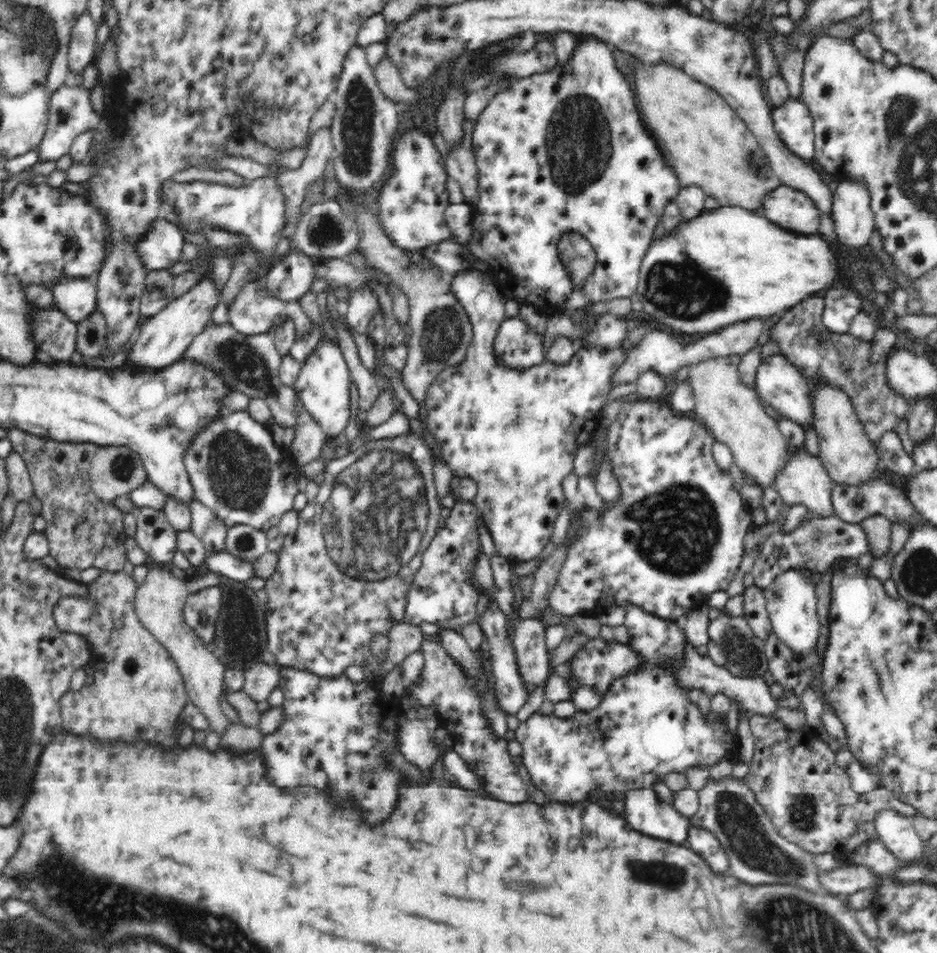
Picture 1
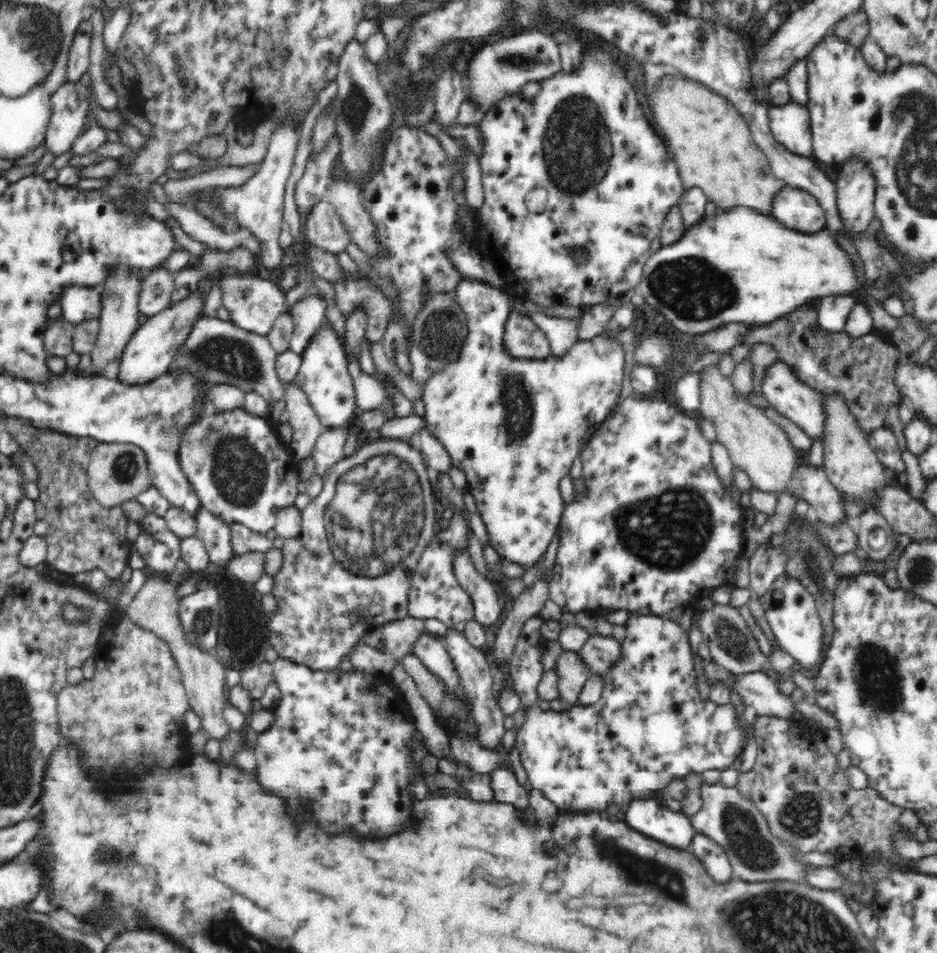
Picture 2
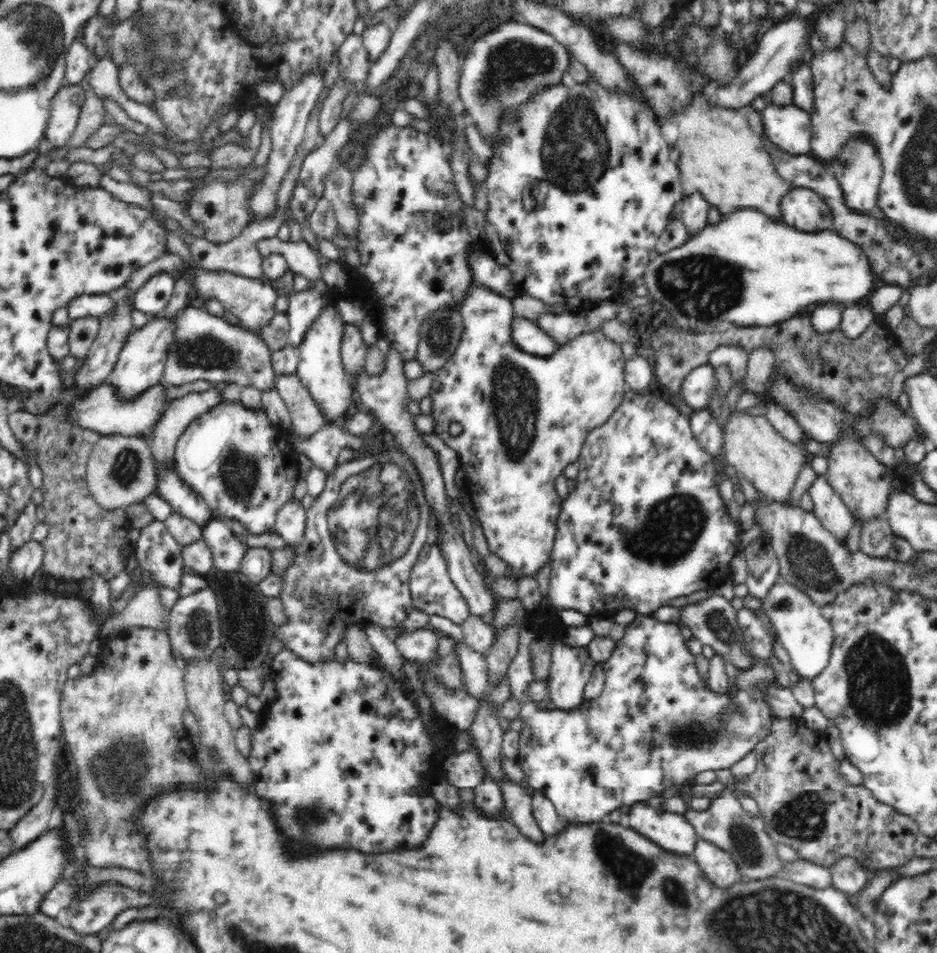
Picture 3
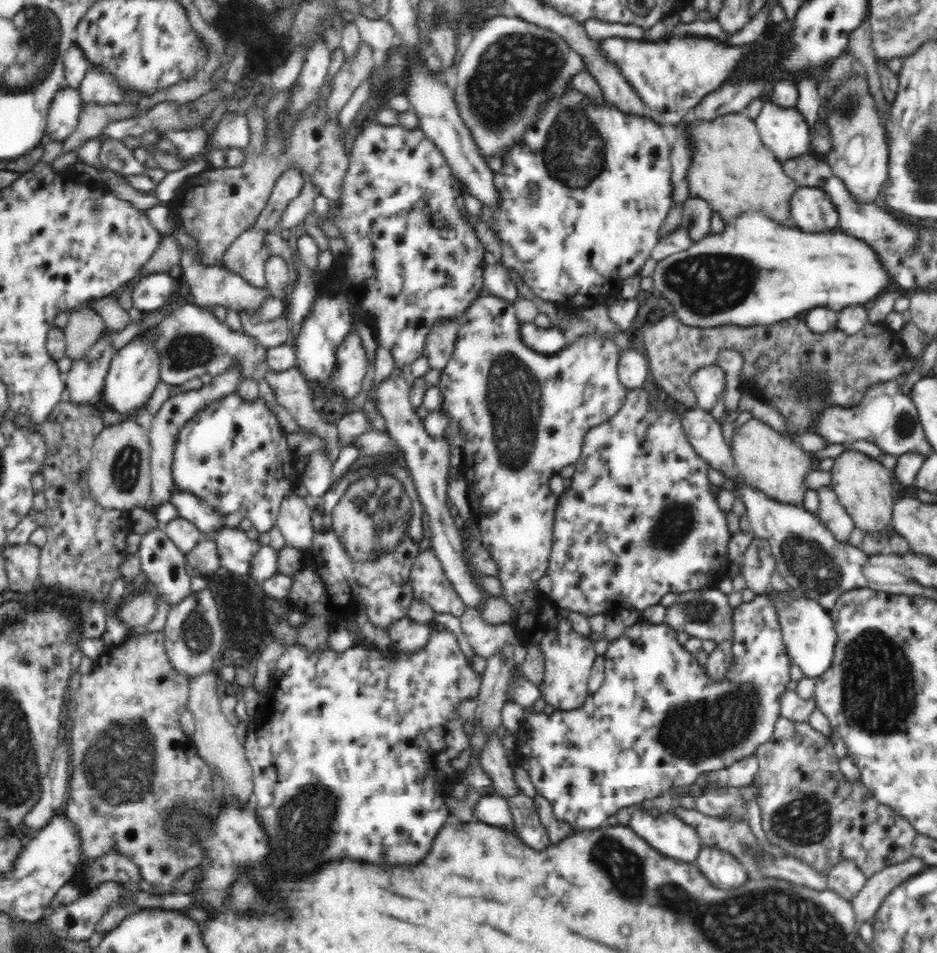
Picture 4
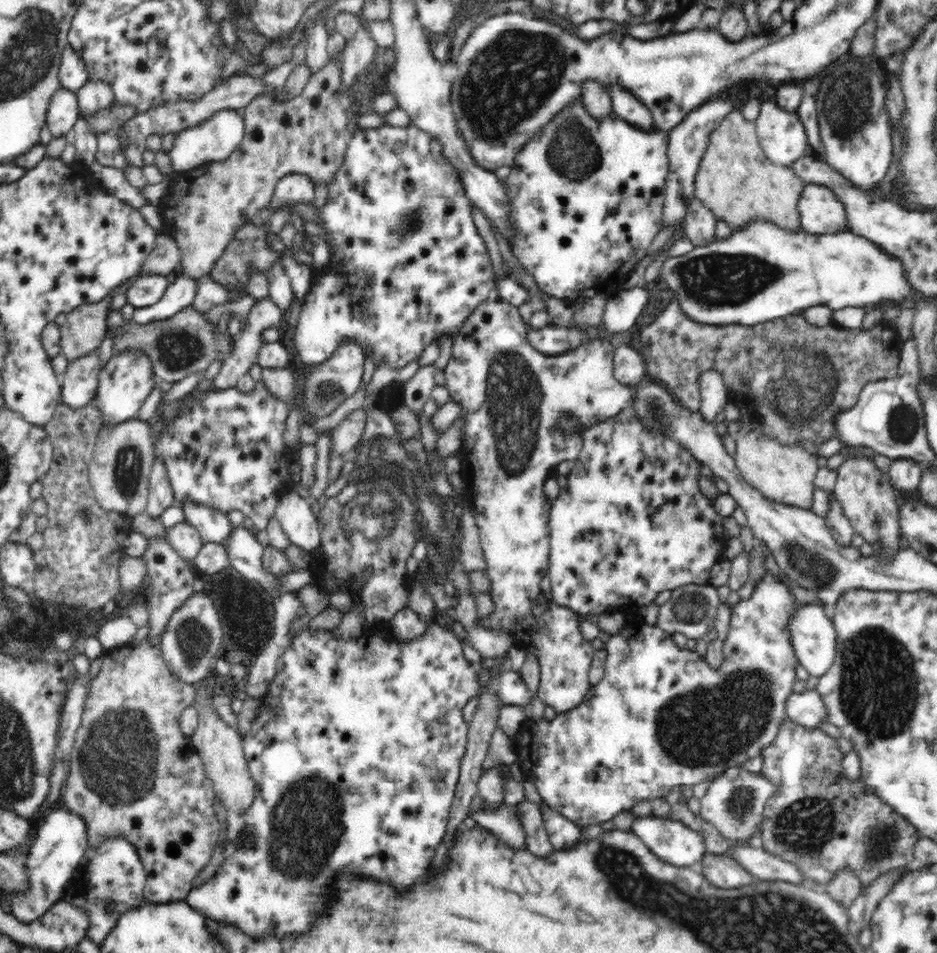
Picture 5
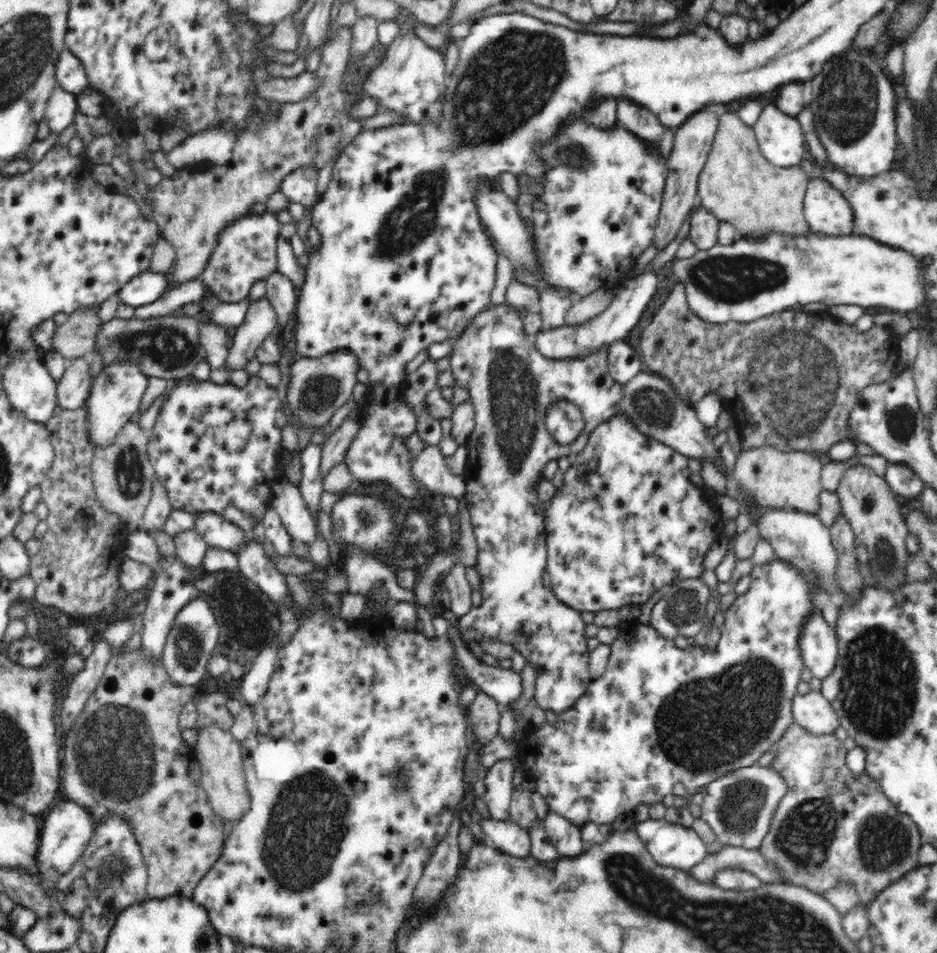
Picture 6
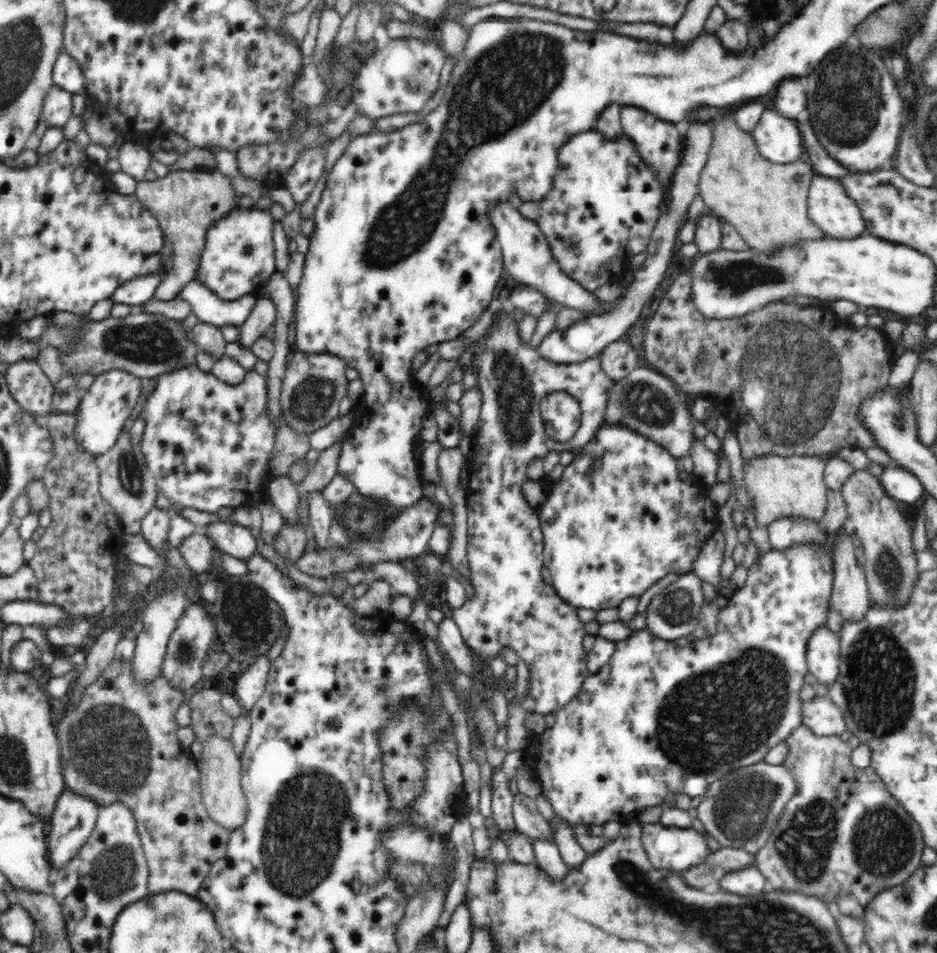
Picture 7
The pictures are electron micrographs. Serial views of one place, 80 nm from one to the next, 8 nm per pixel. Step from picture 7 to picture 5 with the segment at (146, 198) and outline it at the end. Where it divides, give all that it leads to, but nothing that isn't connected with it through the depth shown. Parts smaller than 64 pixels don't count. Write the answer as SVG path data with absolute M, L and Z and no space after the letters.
M343 52L338 59L329 60L324 67L314 72L303 92L292 100L278 102L269 96L258 96L250 105L243 107L244 138L235 152L222 162L210 162L188 172L175 172L172 182L166 187L159 208L162 215L163 232L176 241L180 249L180 265L176 275L198 280L208 276L214 262L224 252L230 238L234 238L236 228L246 222L256 221L256 212L272 202L276 185L290 173L306 173L316 182L330 184L332 176L344 161L348 146L347 96L342 83Z

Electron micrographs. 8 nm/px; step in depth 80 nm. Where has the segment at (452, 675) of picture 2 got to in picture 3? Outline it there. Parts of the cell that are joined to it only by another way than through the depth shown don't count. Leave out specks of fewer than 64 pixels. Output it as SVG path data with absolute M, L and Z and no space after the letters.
M400 624L393 629L393 637L393 642L405 659L429 664L438 660L439 638L432 629L405 630Z

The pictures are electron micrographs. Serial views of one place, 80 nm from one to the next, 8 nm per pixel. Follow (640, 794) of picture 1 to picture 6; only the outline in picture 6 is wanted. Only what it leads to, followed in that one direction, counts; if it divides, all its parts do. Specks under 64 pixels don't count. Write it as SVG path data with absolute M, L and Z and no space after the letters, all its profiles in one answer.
M648 819L633 828L645 842L652 859L665 867L690 870L711 851L693 829L664 819Z

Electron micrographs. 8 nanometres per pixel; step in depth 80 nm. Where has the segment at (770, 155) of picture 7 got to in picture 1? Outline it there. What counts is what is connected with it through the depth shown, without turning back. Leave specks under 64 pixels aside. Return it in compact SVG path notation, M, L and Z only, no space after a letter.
M789 99L782 106L774 106L772 109L772 120L776 134L779 134L782 142L797 157L809 161L815 156L814 129L812 115L803 101Z

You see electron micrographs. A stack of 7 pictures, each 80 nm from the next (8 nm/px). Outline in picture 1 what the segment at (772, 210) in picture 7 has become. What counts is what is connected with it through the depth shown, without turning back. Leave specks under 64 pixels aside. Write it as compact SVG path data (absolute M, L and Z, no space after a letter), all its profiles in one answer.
M636 61L634 70L634 90L640 98L640 112L646 116L642 118L643 123L650 130L656 130L650 134L658 143L668 166L676 173L682 188L696 185L720 207L739 206L760 212L765 195L782 185L782 181L772 171L760 143L747 124L740 120L739 114L711 87L697 82L670 64L656 63L652 66L652 72L646 72L646 68Z

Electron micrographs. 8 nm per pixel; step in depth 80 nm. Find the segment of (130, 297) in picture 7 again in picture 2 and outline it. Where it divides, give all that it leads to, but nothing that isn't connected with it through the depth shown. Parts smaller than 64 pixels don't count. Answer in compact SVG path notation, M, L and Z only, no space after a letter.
M154 268L145 276L138 298L138 310L151 317L170 306L176 273Z

